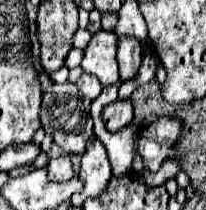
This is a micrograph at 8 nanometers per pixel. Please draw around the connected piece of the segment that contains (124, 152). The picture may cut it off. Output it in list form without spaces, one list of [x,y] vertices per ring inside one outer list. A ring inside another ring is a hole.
[[[93,101],[91,117],[95,121],[95,135],[105,145],[113,173],[121,175],[123,171],[131,171],[133,149],[135,149],[135,133],[111,133],[105,131],[105,125],[99,117],[99,103]]]

